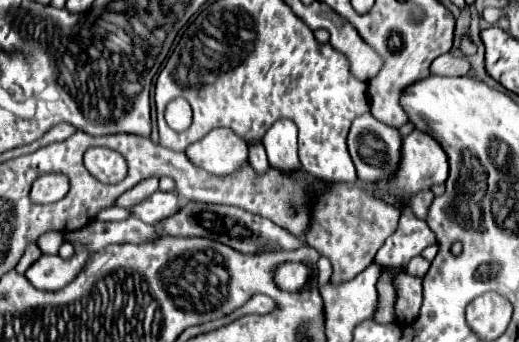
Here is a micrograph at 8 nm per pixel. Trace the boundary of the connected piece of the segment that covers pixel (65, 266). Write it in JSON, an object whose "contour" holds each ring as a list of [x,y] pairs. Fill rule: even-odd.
{"contour":[[[75,251],[71,261],[61,261],[59,255],[41,255],[27,271],[25,277],[37,287],[47,291],[57,291],[65,283],[73,281],[77,271],[81,271],[89,251]]]}

